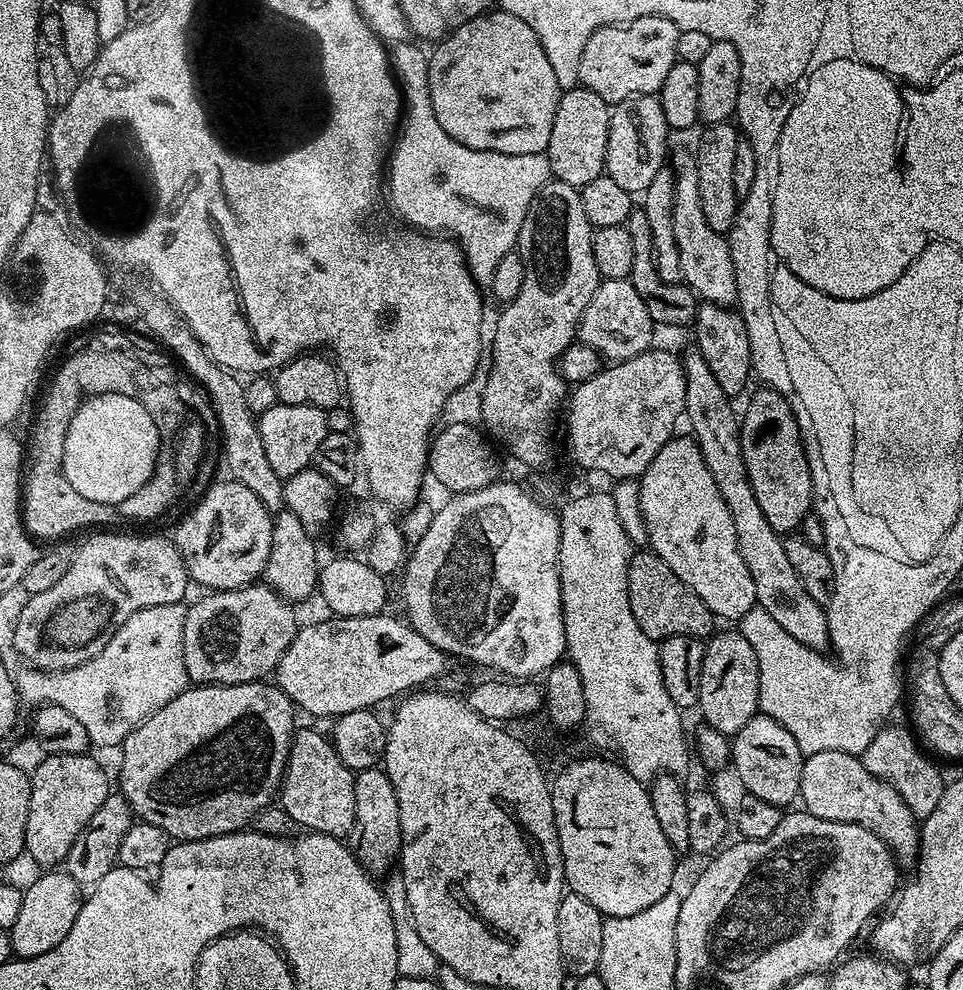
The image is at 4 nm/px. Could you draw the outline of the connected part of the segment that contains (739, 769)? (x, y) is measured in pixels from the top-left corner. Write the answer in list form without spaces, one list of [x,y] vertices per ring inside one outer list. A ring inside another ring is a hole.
[[[763,714],[752,716],[731,741],[731,767],[744,784],[747,795],[762,798],[762,802],[787,806],[792,799],[796,800],[805,759],[794,734]]]

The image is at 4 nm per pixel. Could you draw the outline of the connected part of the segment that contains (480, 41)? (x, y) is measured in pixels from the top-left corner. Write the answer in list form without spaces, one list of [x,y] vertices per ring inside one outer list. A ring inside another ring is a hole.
[[[489,10],[483,16],[476,16],[470,22],[466,22],[460,28],[455,28],[451,34],[443,37],[435,45],[436,53],[432,60],[427,61],[428,69],[428,93],[432,99],[432,109],[437,122],[462,146],[473,148],[479,152],[497,152],[503,156],[521,156],[522,154],[538,154],[544,152],[550,142],[550,130],[554,126],[554,114],[558,110],[558,102],[562,95],[562,89],[558,86],[558,78],[554,78],[554,70],[550,67],[550,58],[546,58],[546,50],[542,50],[542,42],[534,30],[526,22],[522,22],[520,15],[510,14],[503,10]]]

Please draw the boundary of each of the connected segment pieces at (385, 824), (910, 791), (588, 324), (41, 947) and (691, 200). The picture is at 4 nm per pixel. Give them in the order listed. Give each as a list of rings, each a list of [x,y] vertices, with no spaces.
[[[380,766],[355,773],[353,786],[356,821],[350,833],[352,855],[365,872],[376,878],[384,878],[400,859],[400,815],[394,786]]]
[[[894,724],[885,725],[860,757],[864,768],[898,790],[911,812],[918,820],[923,820],[941,800],[946,784],[942,782],[939,770],[932,764],[932,758],[922,748],[922,751],[918,748],[915,735],[905,728]]]
[[[601,279],[594,298],[586,306],[578,329],[579,343],[590,346],[608,362],[629,360],[653,347],[652,328],[654,321],[646,310],[646,302],[638,298],[631,279]]]
[[[44,870],[41,876],[24,888],[22,910],[10,930],[12,950],[17,957],[46,954],[46,950],[54,950],[66,934],[70,934],[70,926],[74,926],[74,918],[78,918],[78,910],[82,903],[82,885],[69,872],[63,870]]]
[[[680,148],[671,153],[670,156],[670,167],[672,169],[672,177],[676,185],[674,186],[674,240],[678,246],[678,259],[682,262],[682,280],[683,283],[687,284],[693,292],[696,293],[697,297],[701,301],[709,304],[717,304],[723,308],[732,308],[737,303],[736,298],[736,275],[734,274],[734,262],[730,258],[730,246],[728,245],[727,239],[721,233],[710,230],[710,222],[706,222],[706,216],[702,214],[702,200],[698,198],[698,162],[696,161],[695,155],[691,151],[688,152],[684,148]]]

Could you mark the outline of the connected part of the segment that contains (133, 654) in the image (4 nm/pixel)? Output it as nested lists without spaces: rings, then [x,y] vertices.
[[[183,603],[138,610],[126,618],[126,622],[122,622],[120,629],[93,660],[87,660],[76,668],[67,668],[65,672],[44,672],[40,668],[25,667],[25,672],[15,677],[16,691],[25,705],[57,704],[62,706],[62,710],[70,710],[70,714],[74,714],[74,718],[86,726],[86,734],[90,734],[97,749],[123,745],[126,737],[142,721],[150,719],[162,706],[166,706],[189,687],[190,681],[184,665],[184,623],[187,613],[188,609]]]

